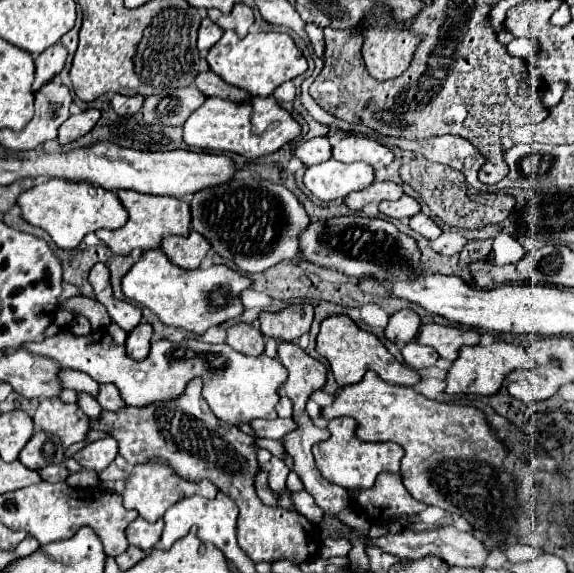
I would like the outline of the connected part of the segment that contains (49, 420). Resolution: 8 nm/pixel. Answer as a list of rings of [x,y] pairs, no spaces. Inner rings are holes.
[[[46,398],[40,402],[34,414],[36,430],[56,434],[64,448],[74,442],[82,442],[88,432],[88,416],[76,404],[64,404],[58,398]]]

